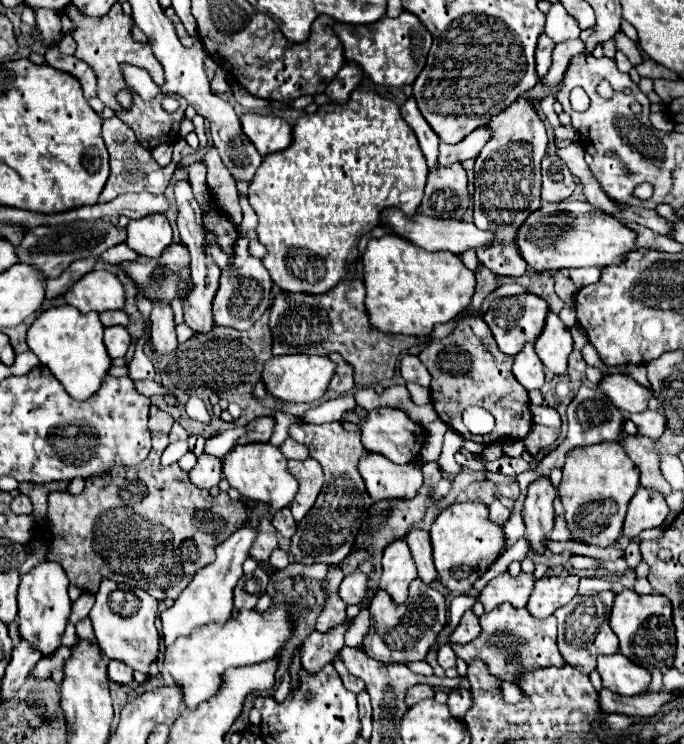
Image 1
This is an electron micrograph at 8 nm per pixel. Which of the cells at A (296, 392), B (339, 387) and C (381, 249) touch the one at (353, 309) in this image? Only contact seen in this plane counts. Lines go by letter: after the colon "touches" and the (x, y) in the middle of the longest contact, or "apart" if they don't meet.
A: touches (301, 354)
B: touches (346, 363)
C: touches (372, 324)

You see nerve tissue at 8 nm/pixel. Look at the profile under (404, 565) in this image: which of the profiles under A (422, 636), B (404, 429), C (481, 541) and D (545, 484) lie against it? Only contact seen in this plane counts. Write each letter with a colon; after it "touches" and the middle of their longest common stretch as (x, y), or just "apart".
A: touches (393, 599)
B: apart
C: apart
D: apart

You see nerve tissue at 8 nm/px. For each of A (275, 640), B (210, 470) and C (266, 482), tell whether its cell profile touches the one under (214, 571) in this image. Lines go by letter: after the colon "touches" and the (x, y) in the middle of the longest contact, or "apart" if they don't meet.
A: touches (196, 628)
B: apart
C: touches (258, 502)

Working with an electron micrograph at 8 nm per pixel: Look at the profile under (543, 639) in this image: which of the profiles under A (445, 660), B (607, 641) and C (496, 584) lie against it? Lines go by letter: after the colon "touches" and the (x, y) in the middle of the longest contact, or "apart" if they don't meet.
A: touches (454, 651)
B: touches (556, 639)
C: touches (503, 603)

